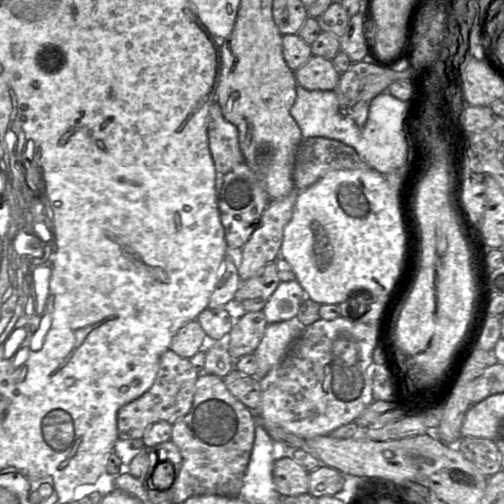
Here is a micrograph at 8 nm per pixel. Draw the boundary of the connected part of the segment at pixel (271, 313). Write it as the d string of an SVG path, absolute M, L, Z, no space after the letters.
M296 280L280 282L262 310L267 323L295 318L304 296L305 292Z

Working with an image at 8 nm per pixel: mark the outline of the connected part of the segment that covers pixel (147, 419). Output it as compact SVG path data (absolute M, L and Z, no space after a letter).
M168 349L160 358L160 366L153 385L148 391L137 399L123 405L117 413L118 438L120 440L142 439L147 429L158 421L167 421L171 425L179 418L185 416L191 409L195 393L195 383L201 371L193 366L189 359L180 357L172 350Z

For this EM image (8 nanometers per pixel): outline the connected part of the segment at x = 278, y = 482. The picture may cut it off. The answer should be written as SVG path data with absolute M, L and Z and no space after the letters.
M293 458L277 459L272 471L275 489L281 496L298 496L308 493L308 473Z

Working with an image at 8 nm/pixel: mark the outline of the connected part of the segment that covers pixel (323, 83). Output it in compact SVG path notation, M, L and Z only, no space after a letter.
M312 55L294 75L297 84L308 91L333 91L341 74L335 69L332 60Z

